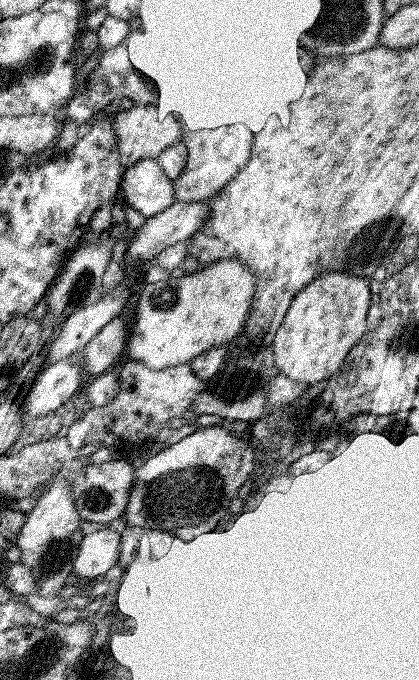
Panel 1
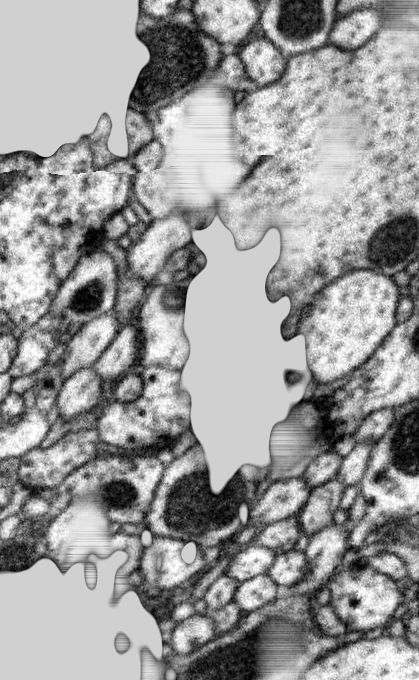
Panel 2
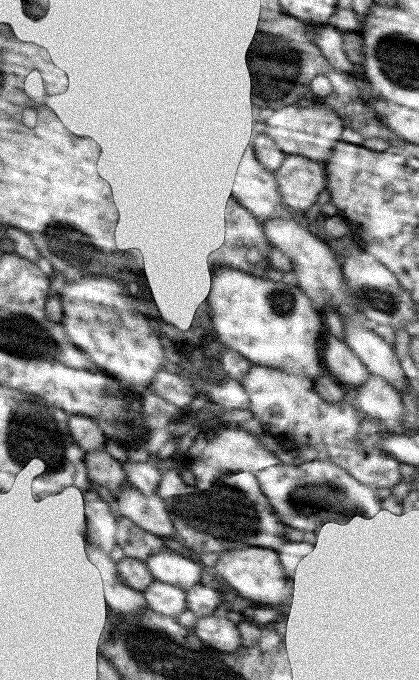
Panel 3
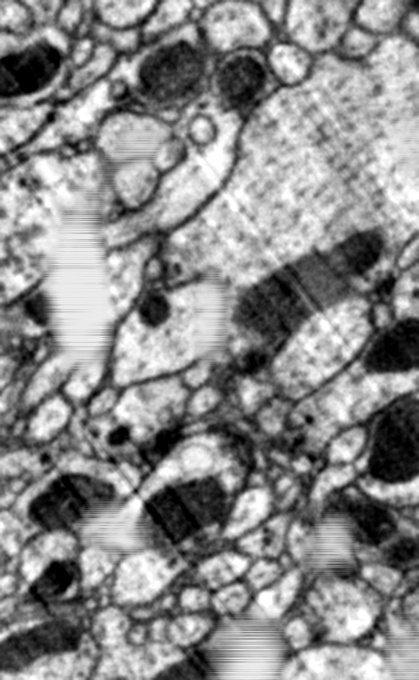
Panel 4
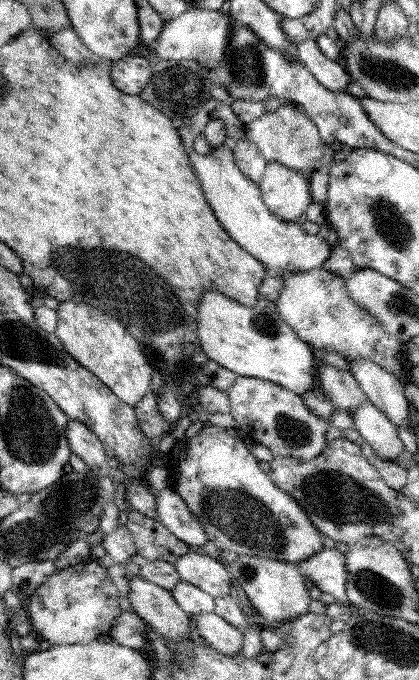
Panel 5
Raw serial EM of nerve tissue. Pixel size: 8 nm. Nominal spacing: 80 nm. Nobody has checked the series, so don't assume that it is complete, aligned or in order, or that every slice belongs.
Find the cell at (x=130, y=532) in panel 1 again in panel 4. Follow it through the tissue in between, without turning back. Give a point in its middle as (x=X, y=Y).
(x=141, y=577)

